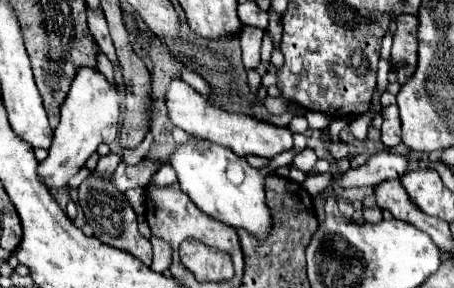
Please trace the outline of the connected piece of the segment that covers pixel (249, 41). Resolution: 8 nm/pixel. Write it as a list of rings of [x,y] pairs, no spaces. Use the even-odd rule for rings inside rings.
[[[243,26],[239,32],[241,50],[243,50],[243,66],[245,70],[257,70],[261,64],[261,40],[263,30],[255,26]]]

